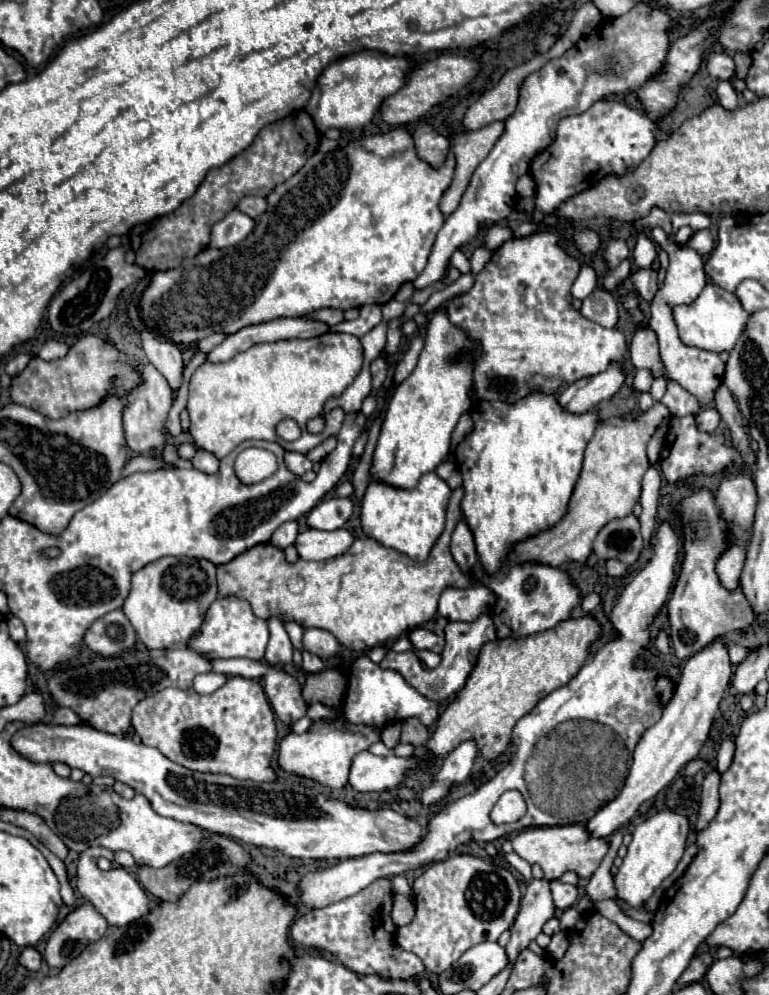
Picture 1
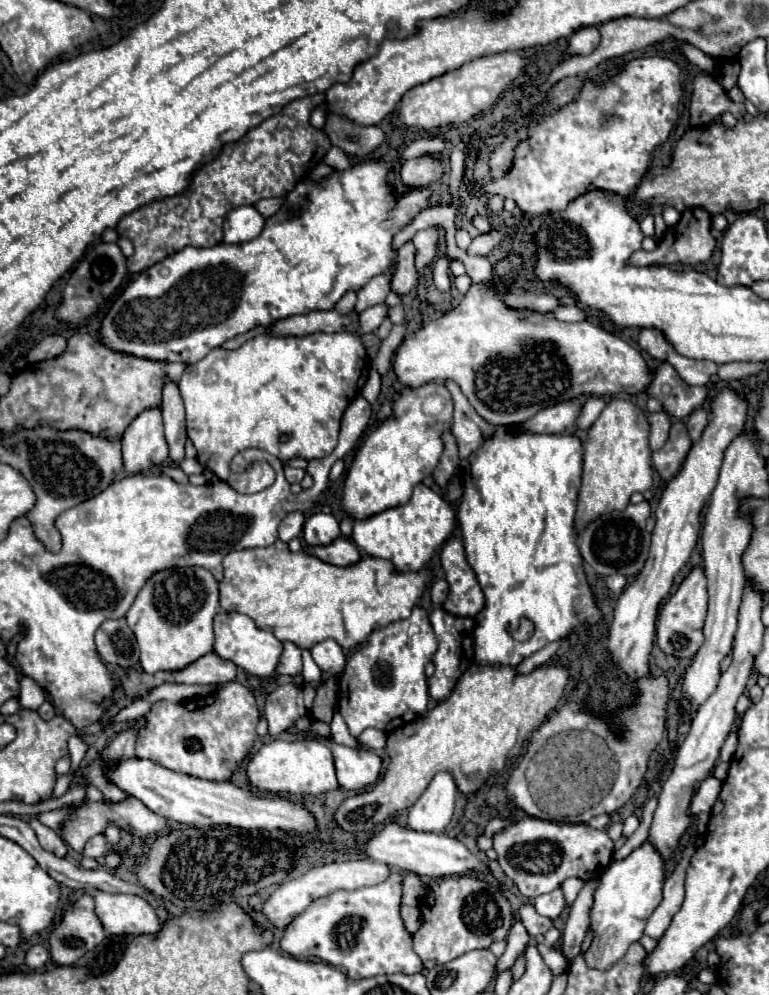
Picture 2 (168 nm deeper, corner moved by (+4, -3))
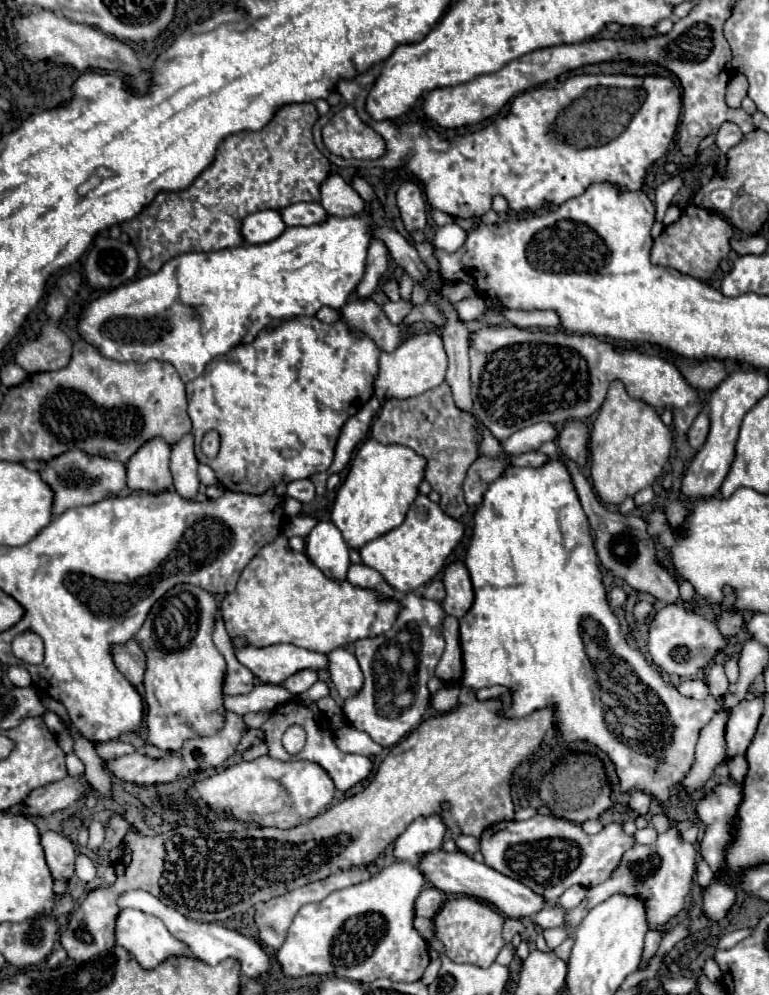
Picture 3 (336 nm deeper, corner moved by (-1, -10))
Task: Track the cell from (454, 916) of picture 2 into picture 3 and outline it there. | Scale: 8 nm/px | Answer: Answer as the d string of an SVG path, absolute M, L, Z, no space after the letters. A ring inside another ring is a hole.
M457 897L449 899L435 917L437 921L437 939L445 945L445 955L455 963L471 963L479 967L489 967L501 947L505 945L501 939L503 917L487 903L473 897Z

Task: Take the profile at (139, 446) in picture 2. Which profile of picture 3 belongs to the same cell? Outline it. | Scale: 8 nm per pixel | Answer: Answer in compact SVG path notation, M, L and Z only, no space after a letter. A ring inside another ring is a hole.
M153 439L145 443L127 461L127 487L131 491L159 493L173 485L169 471L171 449L163 439Z

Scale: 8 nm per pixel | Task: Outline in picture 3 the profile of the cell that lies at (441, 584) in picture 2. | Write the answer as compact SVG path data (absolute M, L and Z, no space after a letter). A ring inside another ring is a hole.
M433 579L433 581L425 587L423 597L425 597L425 599L433 599L433 601L443 601L443 599L445 599L443 581L441 581L441 579Z

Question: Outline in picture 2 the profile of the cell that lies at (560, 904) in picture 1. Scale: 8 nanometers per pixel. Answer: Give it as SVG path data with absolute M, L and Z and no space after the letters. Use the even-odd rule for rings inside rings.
M560 888L548 892L548 894L542 894L534 900L534 908L540 916L546 916L546 918L560 918L560 914L564 912L566 908L566 900L564 900L564 894Z

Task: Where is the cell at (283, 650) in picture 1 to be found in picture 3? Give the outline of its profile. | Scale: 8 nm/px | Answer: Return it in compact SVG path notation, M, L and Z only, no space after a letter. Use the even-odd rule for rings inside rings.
M299 671L299 673L291 675L291 677L283 683L283 687L285 687L289 693L293 693L293 695L301 695L301 693L307 691L315 681L317 681L317 673L315 673L315 671Z

